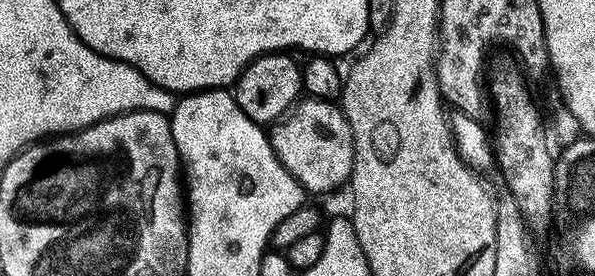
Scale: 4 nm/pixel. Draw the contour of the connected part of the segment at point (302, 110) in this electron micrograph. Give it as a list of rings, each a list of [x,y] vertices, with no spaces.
[[[320,98],[304,100],[272,130],[270,141],[284,167],[313,196],[345,186],[354,171],[354,135],[352,122],[332,102]]]

